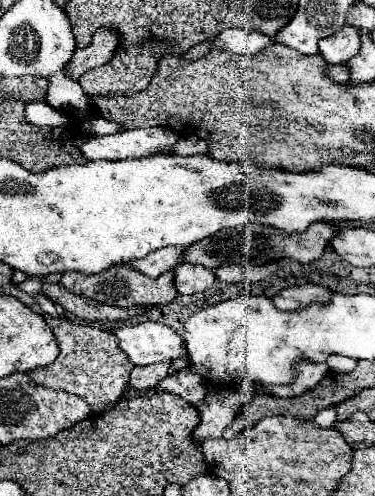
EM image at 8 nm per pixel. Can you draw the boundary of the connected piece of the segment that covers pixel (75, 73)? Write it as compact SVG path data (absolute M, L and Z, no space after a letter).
M96 32L88 46L74 50L70 64L66 66L66 74L72 80L78 80L86 70L106 64L112 58L116 46L118 46L116 32Z

